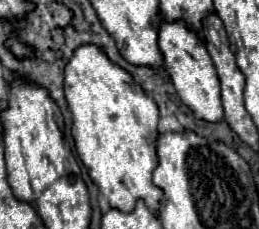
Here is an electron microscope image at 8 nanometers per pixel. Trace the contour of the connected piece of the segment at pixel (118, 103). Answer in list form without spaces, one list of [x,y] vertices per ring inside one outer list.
[[[77,47],[77,51],[73,53],[73,59],[65,67],[65,99],[73,115],[71,135],[75,139],[75,151],[83,161],[91,181],[109,199],[109,205],[117,211],[129,213],[141,199],[153,213],[157,213],[163,191],[151,181],[153,169],[157,167],[157,135],[159,135],[157,131],[159,111],[153,99],[149,99],[145,91],[137,87],[137,83],[133,83],[133,79],[129,79],[127,71],[121,71],[121,67],[105,59],[105,55],[97,51],[97,47]]]

